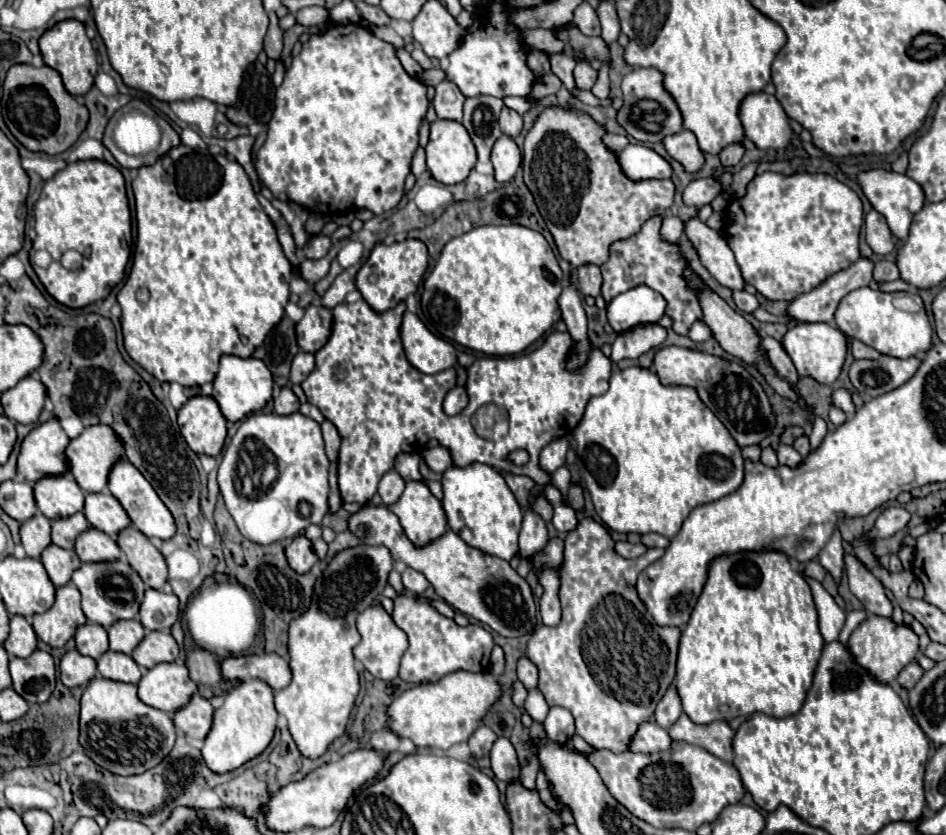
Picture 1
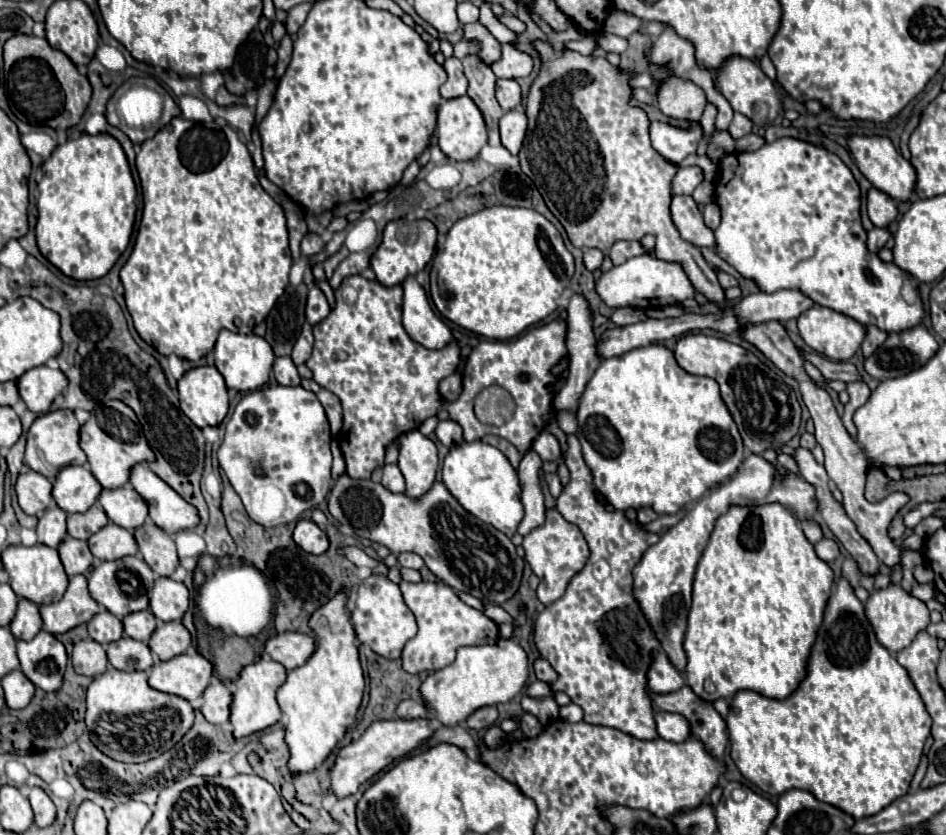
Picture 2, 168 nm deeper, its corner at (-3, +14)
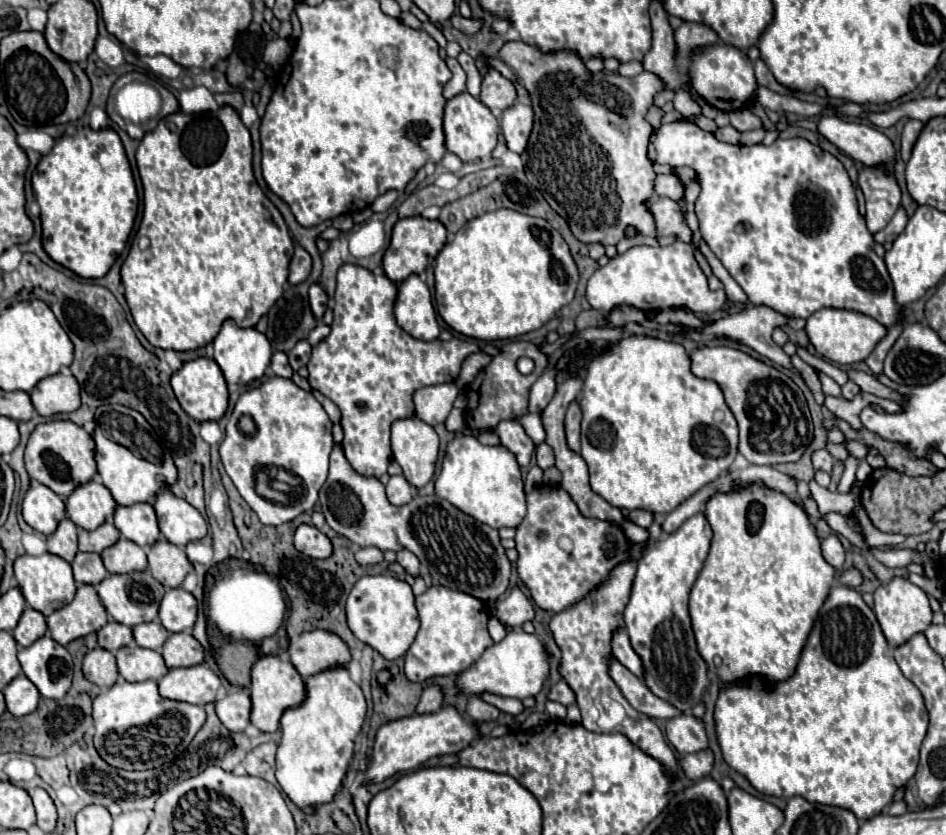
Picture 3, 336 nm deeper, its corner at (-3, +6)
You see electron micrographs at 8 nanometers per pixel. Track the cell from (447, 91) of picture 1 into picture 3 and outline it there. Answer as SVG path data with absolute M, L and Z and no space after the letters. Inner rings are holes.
M447 57L445 63L447 63L447 67L451 69L453 77L447 81L447 85L445 85L445 89L443 89L443 95L445 95L445 99L451 99L451 97L455 97L455 95L459 95L459 93L465 91L465 87L467 87L467 85L465 85L465 83L467 83L467 75L463 73L461 65L457 63L457 59Z

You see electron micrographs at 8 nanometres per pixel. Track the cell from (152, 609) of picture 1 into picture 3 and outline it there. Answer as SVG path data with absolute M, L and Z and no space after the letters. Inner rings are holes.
M183 587L167 589L159 607L161 623L167 631L189 631L197 621L197 599Z

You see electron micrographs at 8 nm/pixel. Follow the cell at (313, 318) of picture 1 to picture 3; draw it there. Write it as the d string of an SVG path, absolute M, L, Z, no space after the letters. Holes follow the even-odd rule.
M313 283L313 285L309 287L309 305L311 305L311 311L313 311L313 315L315 315L317 319L323 317L325 309L327 309L327 301L329 301L329 297L327 297L327 293L323 291L323 287L321 287L319 283Z

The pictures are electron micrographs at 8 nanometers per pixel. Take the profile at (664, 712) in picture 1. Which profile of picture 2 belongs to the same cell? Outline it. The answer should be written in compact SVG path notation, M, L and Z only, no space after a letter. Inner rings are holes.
M655 651L653 653L655 661L647 673L649 677L649 691L653 695L659 693L673 693L679 691L685 685L685 677L679 669L675 669L675 665L671 665L669 657L663 651Z

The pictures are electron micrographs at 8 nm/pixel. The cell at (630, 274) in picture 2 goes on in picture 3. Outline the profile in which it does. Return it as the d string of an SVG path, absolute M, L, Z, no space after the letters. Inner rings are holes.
M675 241L667 247L635 245L625 253L617 253L613 259L609 259L591 275L587 283L587 301L601 313L609 313L613 307L625 303L635 305L641 311L687 305L693 313L715 313L723 307L725 299L725 291L709 289L707 277L695 260L691 245L683 241Z

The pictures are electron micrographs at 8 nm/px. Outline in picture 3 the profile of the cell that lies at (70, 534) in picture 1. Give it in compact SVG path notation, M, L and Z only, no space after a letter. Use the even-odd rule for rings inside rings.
M111 521L103 523L95 531L79 529L79 551L103 553L103 549L115 545L115 541L119 541L119 537L121 537L121 533L117 527L113 527Z

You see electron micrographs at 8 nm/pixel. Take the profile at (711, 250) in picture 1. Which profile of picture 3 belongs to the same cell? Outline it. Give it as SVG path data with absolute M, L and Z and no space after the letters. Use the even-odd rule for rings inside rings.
M653 195L645 201L647 209L655 217L655 227L659 235L677 235L681 241L691 243L691 229L687 227L679 205L667 197Z

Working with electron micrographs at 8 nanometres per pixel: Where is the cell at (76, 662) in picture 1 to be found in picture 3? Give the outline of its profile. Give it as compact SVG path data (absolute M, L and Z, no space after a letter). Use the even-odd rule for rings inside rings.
M95 647L83 659L83 675L91 683L99 685L101 689L109 689L119 677L119 671L117 671L117 665L115 665L115 655L107 649Z

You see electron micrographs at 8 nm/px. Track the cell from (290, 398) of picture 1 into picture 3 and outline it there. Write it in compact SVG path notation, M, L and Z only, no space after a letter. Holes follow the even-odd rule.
M273 353L273 357L271 357L271 369L279 377L291 379L291 375L293 375L291 365L287 363L287 353Z

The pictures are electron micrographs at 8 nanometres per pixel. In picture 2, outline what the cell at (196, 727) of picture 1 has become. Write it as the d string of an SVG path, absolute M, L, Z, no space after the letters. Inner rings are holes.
M211 679L209 687L203 693L203 703L199 707L199 711L203 713L203 717L213 723L213 725L225 725L229 721L229 705L231 705L231 693L229 689L219 681L219 679Z

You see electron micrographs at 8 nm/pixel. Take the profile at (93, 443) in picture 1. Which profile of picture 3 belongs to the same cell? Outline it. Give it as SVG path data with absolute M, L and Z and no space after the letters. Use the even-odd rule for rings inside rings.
M103 405L97 409L95 419L97 429L93 439L97 445L97 469L103 485L119 505L153 501L161 487L171 487L177 481L173 457L151 437L151 425L139 411L125 405Z

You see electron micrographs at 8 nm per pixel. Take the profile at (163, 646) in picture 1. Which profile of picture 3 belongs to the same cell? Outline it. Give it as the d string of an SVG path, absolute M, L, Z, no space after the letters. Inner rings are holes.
M173 633L161 651L167 667L191 667L205 661L203 645L191 633Z

